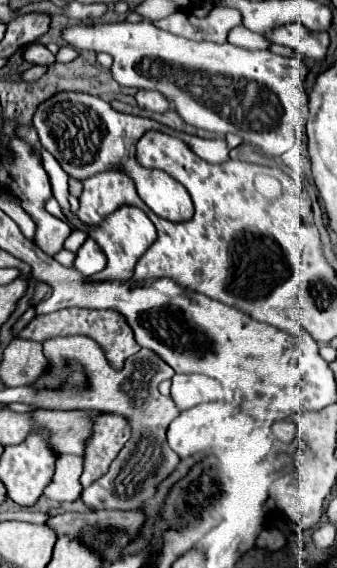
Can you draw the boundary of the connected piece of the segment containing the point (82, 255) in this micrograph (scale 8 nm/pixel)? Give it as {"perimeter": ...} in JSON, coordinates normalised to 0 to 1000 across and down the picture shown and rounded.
{"perimeter":[[[267,417],[249,424],[249,431],[231,438],[226,445],[226,460],[220,470],[243,481],[243,484],[279,484],[291,477],[303,477],[315,470],[315,449],[309,442],[285,431],[285,424],[273,424]]]}

